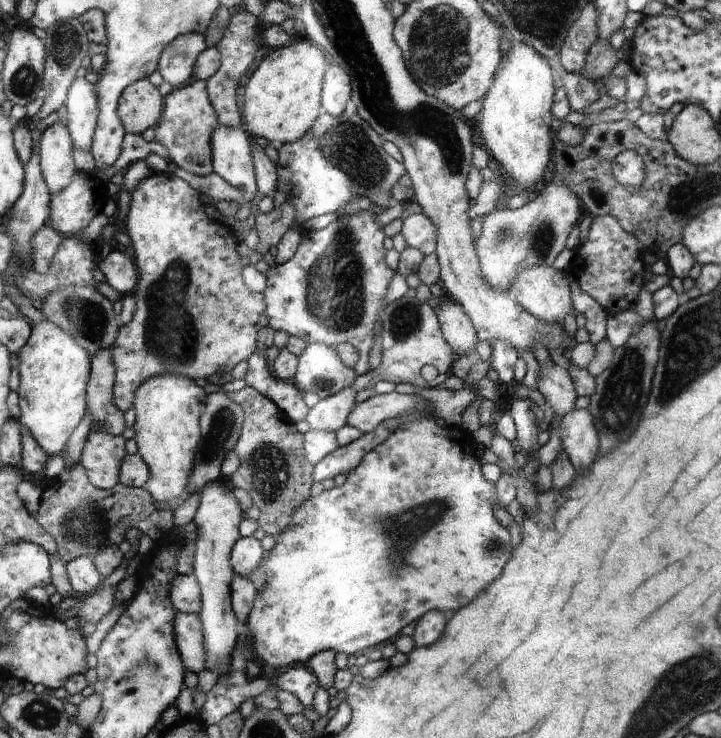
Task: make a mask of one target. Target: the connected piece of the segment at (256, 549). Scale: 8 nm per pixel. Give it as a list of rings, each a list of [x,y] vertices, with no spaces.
[[[253,537],[238,540],[233,548],[231,566],[236,575],[251,579],[251,575],[258,569],[266,558],[260,541]]]

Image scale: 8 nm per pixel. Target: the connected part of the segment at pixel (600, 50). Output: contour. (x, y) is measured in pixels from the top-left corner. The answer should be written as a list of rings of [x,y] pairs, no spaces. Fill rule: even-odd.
[[[599,37],[589,49],[587,62],[581,74],[594,81],[608,77],[618,63],[616,50],[608,39]]]

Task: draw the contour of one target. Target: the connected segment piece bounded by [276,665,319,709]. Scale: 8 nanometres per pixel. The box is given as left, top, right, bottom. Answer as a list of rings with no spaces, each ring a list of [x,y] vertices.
[[[305,666],[289,667],[282,676],[277,678],[276,684],[281,691],[287,691],[310,709],[312,705],[312,696],[319,688],[319,680],[311,670]]]

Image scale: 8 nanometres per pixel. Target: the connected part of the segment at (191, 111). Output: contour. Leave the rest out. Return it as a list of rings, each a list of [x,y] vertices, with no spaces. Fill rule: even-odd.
[[[193,79],[183,87],[174,88],[168,95],[166,107],[163,111],[161,124],[155,126],[156,136],[154,141],[164,146],[169,157],[169,162],[174,162],[180,169],[191,174],[204,177],[214,172],[214,146],[212,136],[220,128],[218,114],[215,112],[214,103],[210,100],[207,92],[207,82],[201,79]]]

